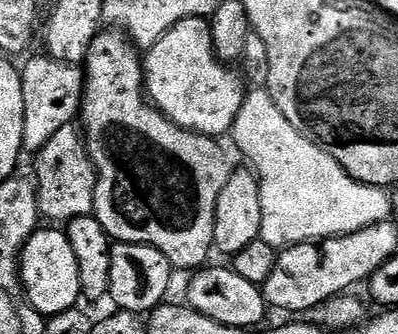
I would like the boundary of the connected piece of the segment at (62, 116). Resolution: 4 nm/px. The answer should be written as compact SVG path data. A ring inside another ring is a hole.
M43 54L31 59L26 66L24 64L20 74L22 100L25 102L23 149L26 153L36 154L58 130L78 117L82 105L85 74L80 67L55 62Z

